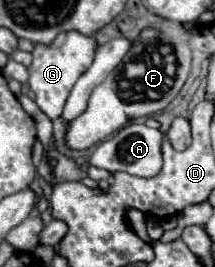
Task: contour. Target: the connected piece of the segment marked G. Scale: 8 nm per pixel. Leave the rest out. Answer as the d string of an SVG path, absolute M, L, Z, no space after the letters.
M63 32L51 44L37 44L33 50L33 62L29 66L29 88L35 92L37 106L51 118L59 118L63 114L65 100L77 82L77 78L93 64L97 50L97 40L93 36L85 36L81 32Z

